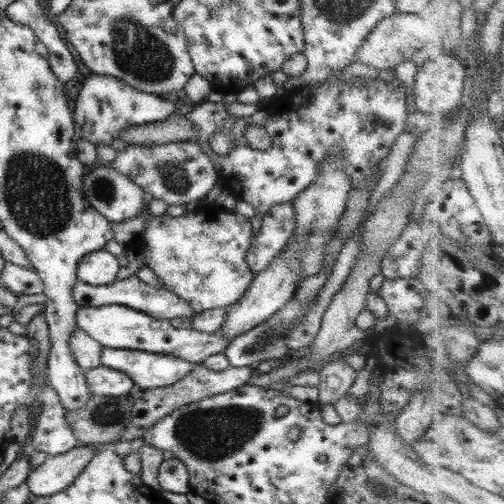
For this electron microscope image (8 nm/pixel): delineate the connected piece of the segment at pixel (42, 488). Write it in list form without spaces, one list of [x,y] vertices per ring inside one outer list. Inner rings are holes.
[[[89,445],[73,447],[63,454],[47,457],[27,475],[24,482],[36,497],[61,493],[72,485],[75,477],[88,465],[95,453],[96,448]]]

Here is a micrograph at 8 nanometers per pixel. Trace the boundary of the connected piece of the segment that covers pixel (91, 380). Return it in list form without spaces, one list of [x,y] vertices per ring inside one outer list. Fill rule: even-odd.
[[[103,365],[83,372],[91,395],[127,397],[129,389],[134,384],[125,373],[108,369]]]

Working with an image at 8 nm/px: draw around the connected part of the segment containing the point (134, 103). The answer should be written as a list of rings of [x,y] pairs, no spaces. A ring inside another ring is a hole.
[[[87,76],[75,99],[72,124],[73,138],[84,138],[94,146],[109,145],[121,130],[131,126],[143,126],[157,120],[165,120],[175,112],[173,97],[157,96],[137,91],[109,76]]]

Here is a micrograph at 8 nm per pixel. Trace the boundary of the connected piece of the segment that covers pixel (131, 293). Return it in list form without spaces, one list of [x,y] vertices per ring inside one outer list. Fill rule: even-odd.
[[[135,275],[122,280],[115,280],[111,284],[91,286],[84,282],[76,281],[72,286],[72,297],[78,307],[98,307],[101,305],[119,305],[138,310],[155,320],[170,318],[189,318],[193,313],[191,307],[182,298],[175,296],[163,287],[151,287],[137,279]]]

